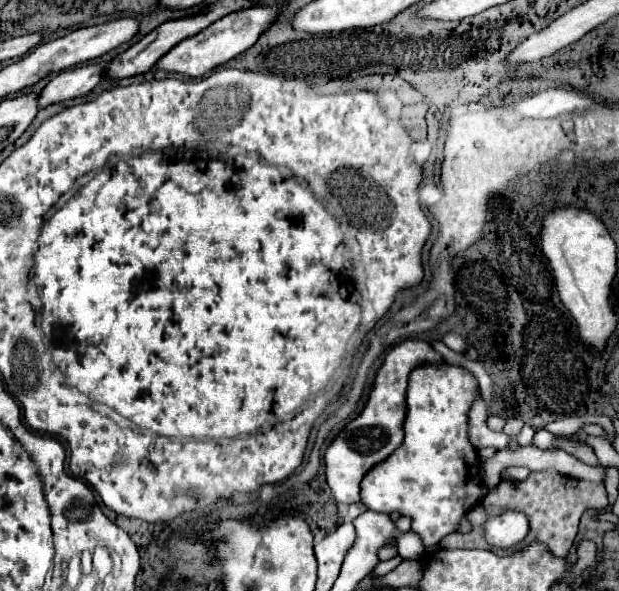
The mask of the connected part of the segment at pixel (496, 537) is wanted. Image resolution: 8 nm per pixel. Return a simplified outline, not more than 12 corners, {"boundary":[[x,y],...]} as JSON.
{"boundary":[[505,511],[485,523],[485,539],[511,547],[525,539],[529,521]]}

